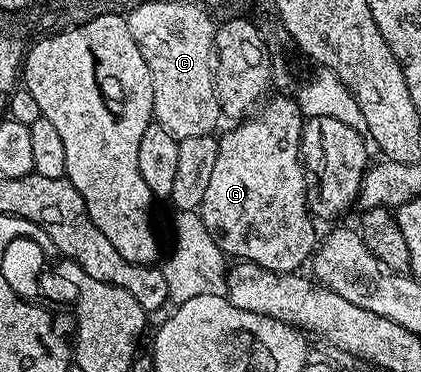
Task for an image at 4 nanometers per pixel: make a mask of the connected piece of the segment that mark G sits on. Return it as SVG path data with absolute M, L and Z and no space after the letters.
M270 97L248 120L234 125L237 127L230 134L220 135L215 168L211 172L211 181L207 184L207 192L203 195L199 213L207 232L211 232L215 244L219 244L225 256L233 260L254 262L273 270L276 274L292 274L300 271L301 265L304 262L306 265L312 257L319 242L319 234L313 231L314 219L310 215L309 204L305 201L305 164L301 157L301 109L292 97L272 98Z

